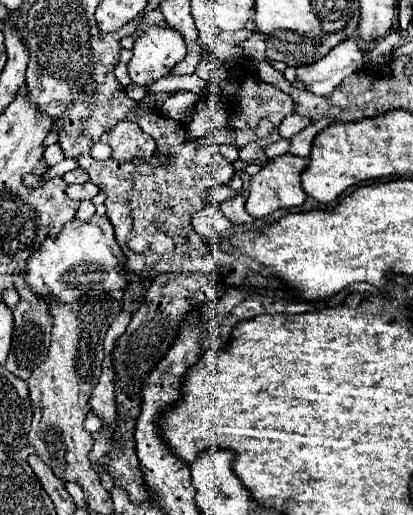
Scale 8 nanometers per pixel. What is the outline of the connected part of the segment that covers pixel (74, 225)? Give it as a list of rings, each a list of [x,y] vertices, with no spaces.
[[[95,213],[89,221],[73,219],[65,223],[55,239],[47,239],[29,259],[25,283],[37,297],[69,303],[89,291],[125,289],[131,277],[133,275],[125,269],[125,255],[115,241],[109,219]]]

